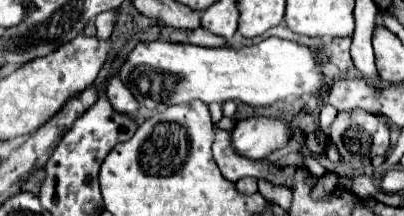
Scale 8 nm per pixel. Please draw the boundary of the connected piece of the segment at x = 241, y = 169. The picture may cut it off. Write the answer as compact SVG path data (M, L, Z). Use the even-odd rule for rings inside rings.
M219 126L213 128L215 132L215 142L213 142L213 156L215 162L221 170L221 174L231 180L237 182L243 176L253 176L253 178L267 178L271 174L279 174L283 172L283 166L269 162L269 160L251 160L241 156L233 144L231 144L231 132L223 130Z

